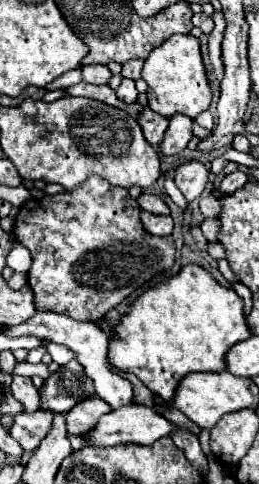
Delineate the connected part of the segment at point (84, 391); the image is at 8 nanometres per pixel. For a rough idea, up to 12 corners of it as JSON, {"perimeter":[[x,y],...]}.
{"perimeter":[[69,361],[47,379],[41,409],[67,413],[95,395],[85,369]]}

